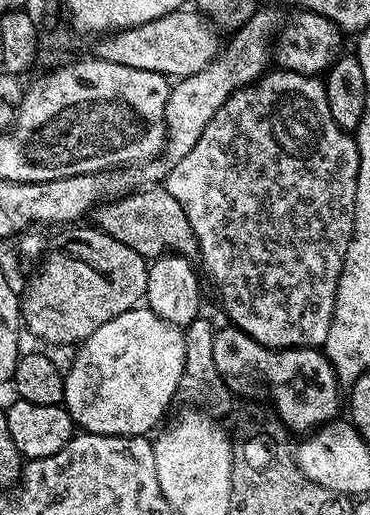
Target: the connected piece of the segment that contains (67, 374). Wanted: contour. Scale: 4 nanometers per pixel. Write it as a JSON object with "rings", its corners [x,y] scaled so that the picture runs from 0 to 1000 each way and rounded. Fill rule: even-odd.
{"rings":[[[362,598],[357,602],[338,602],[322,614],[289,621],[289,629],[278,629],[278,637],[268,637],[249,652],[232,656],[227,664],[216,666],[211,680],[219,682],[200,691],[197,705],[189,707],[186,718],[181,711],[181,717],[170,726],[176,738],[176,777],[170,788],[173,794],[184,796],[186,810],[197,814],[200,821],[205,821],[227,841],[273,843],[289,850],[365,850],[405,841],[400,835],[432,816],[446,800],[446,792],[457,784],[457,734],[468,742],[478,740],[481,744],[486,740],[495,697],[505,687],[505,672],[497,662],[489,662],[492,666],[468,664],[457,672],[454,695],[454,691],[435,682],[435,654],[441,654],[446,647],[451,647],[446,629],[419,614],[414,602],[400,598]]]}

